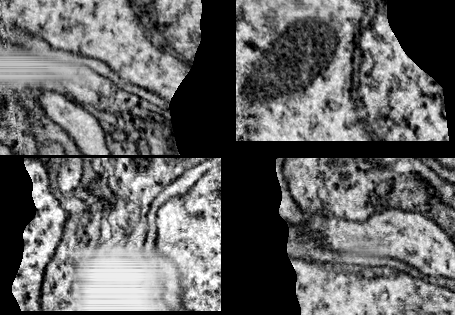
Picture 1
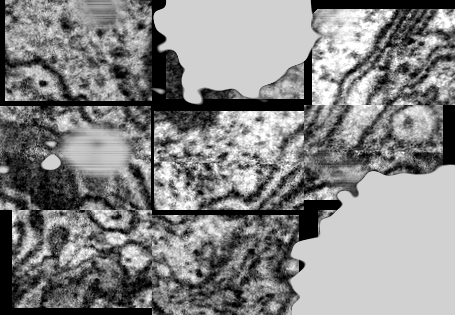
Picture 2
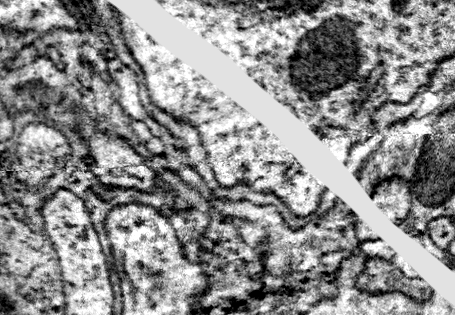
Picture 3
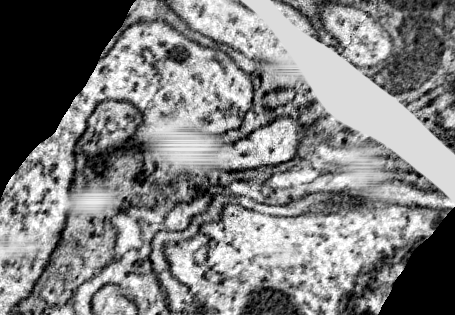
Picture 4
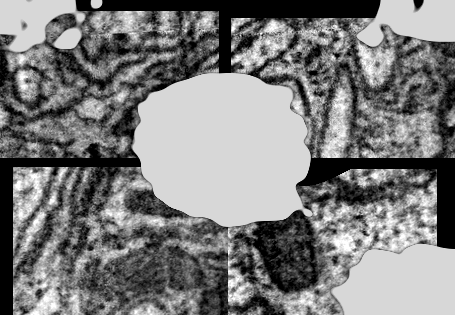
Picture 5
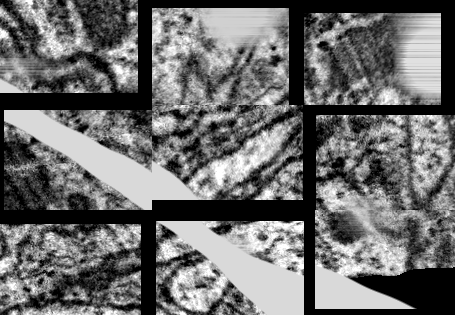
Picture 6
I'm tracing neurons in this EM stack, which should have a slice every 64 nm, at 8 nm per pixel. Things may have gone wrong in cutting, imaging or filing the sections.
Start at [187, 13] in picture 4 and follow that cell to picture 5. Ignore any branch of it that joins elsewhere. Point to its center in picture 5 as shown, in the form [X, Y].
[337, 138]

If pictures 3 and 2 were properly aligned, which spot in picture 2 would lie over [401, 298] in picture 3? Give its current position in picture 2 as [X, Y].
[84, 285]

